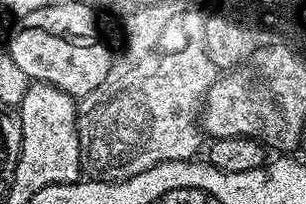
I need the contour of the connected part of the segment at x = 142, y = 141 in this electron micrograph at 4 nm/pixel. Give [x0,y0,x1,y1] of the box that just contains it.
[75,34,217,182]

